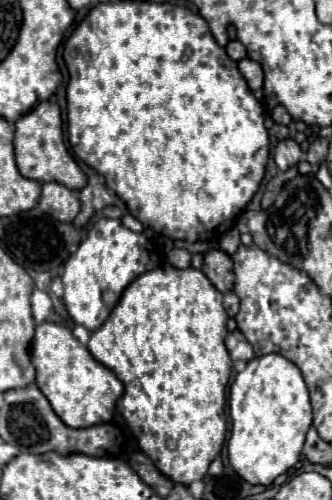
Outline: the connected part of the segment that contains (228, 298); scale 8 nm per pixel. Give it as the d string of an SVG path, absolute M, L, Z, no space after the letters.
M226 292L224 294L224 310L228 312L230 318L234 318L238 314L238 308L240 308L240 300L234 292Z

